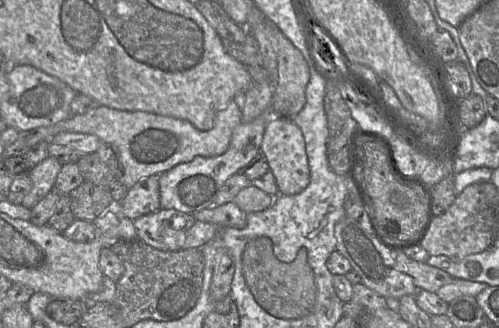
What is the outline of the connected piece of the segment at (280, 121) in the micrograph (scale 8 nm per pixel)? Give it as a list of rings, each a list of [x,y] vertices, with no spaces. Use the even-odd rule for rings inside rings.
[[[271,117],[265,127],[260,155],[267,161],[274,175],[279,195],[294,195],[303,191],[310,182],[310,170],[304,136],[301,129],[290,119]]]

